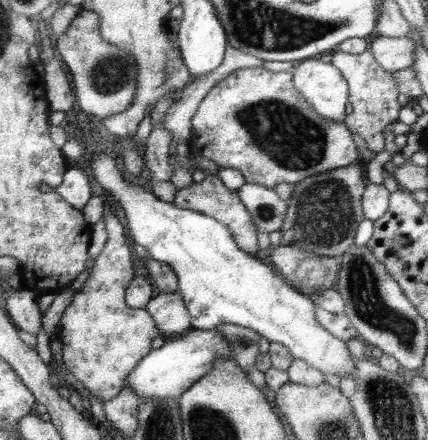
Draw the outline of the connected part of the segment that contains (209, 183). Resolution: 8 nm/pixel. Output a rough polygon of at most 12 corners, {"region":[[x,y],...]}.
{"region":[[207,176],[179,192],[175,204],[203,212],[233,230],[247,254],[259,230],[239,192]]}

